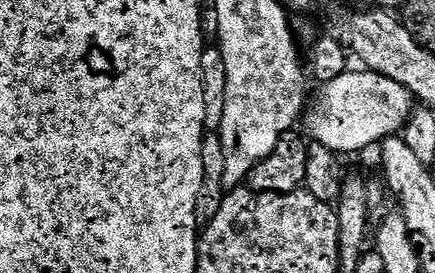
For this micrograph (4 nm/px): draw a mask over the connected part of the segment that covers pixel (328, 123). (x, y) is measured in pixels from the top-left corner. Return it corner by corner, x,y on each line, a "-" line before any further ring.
347,69
339,77
320,84
302,114
304,134
338,155
363,151
396,136
404,130
415,105
410,91
397,81
368,69
360,70

